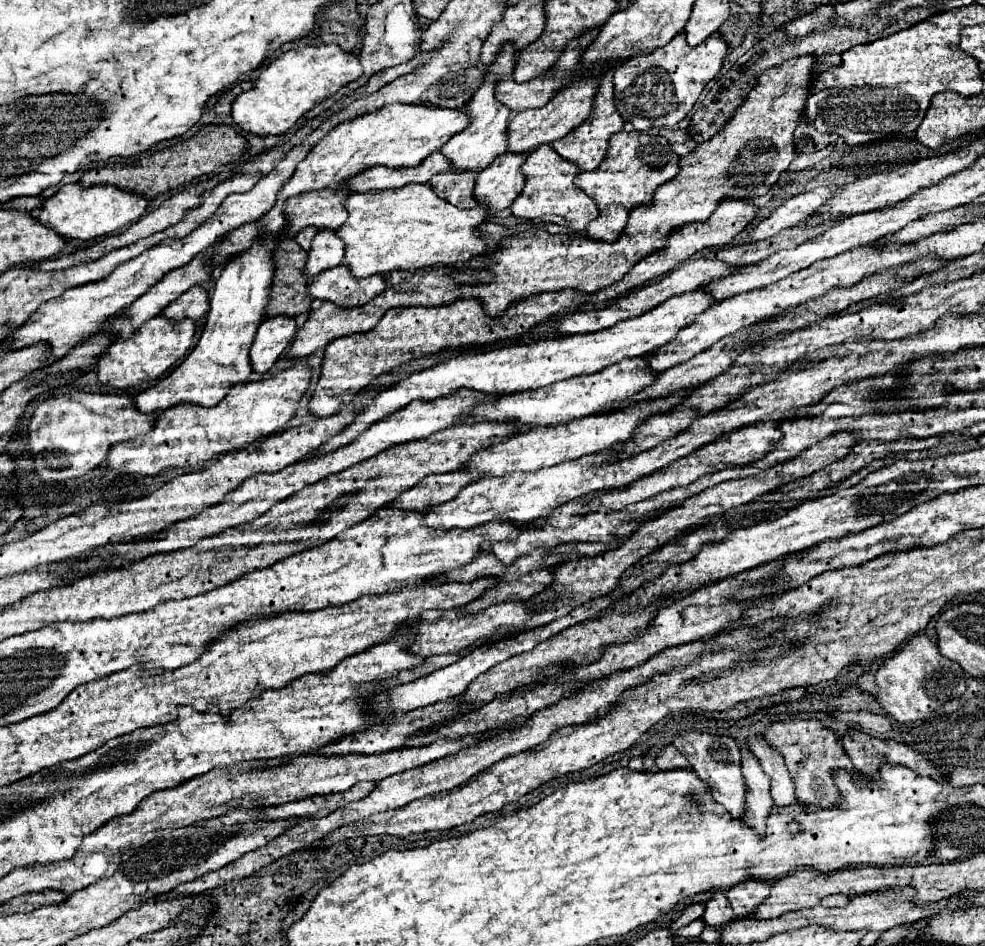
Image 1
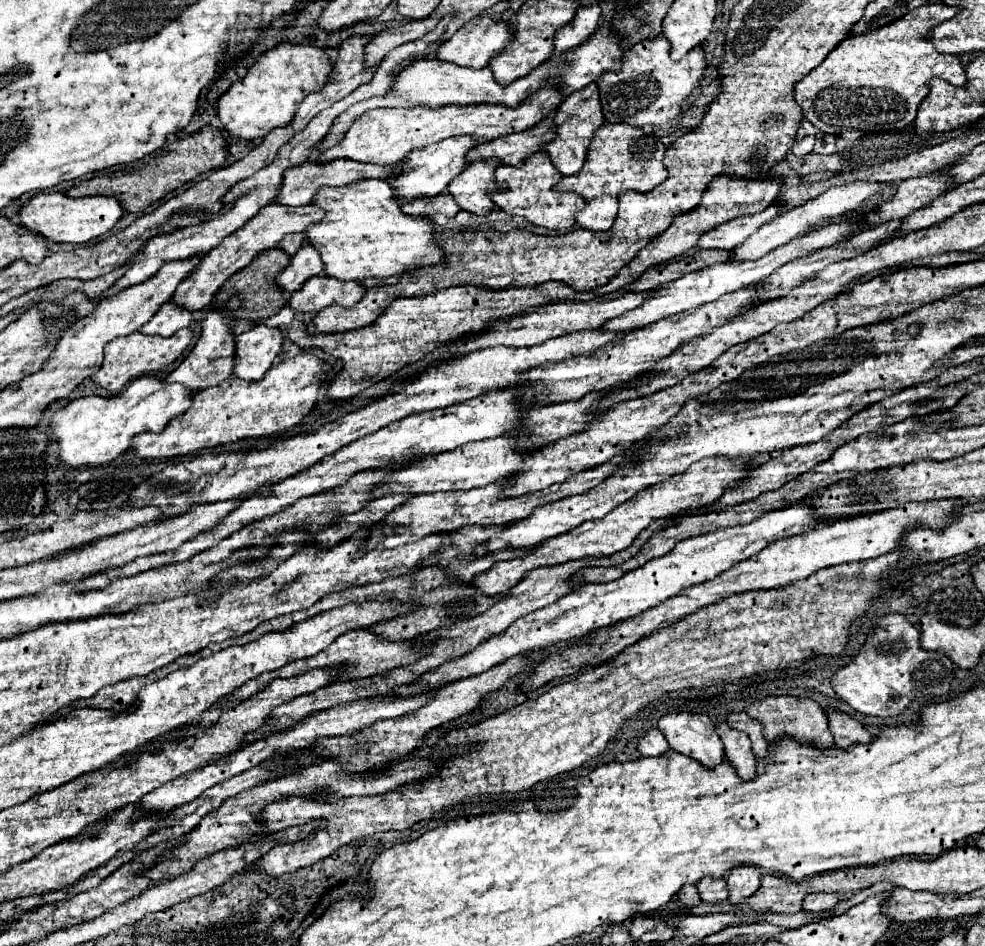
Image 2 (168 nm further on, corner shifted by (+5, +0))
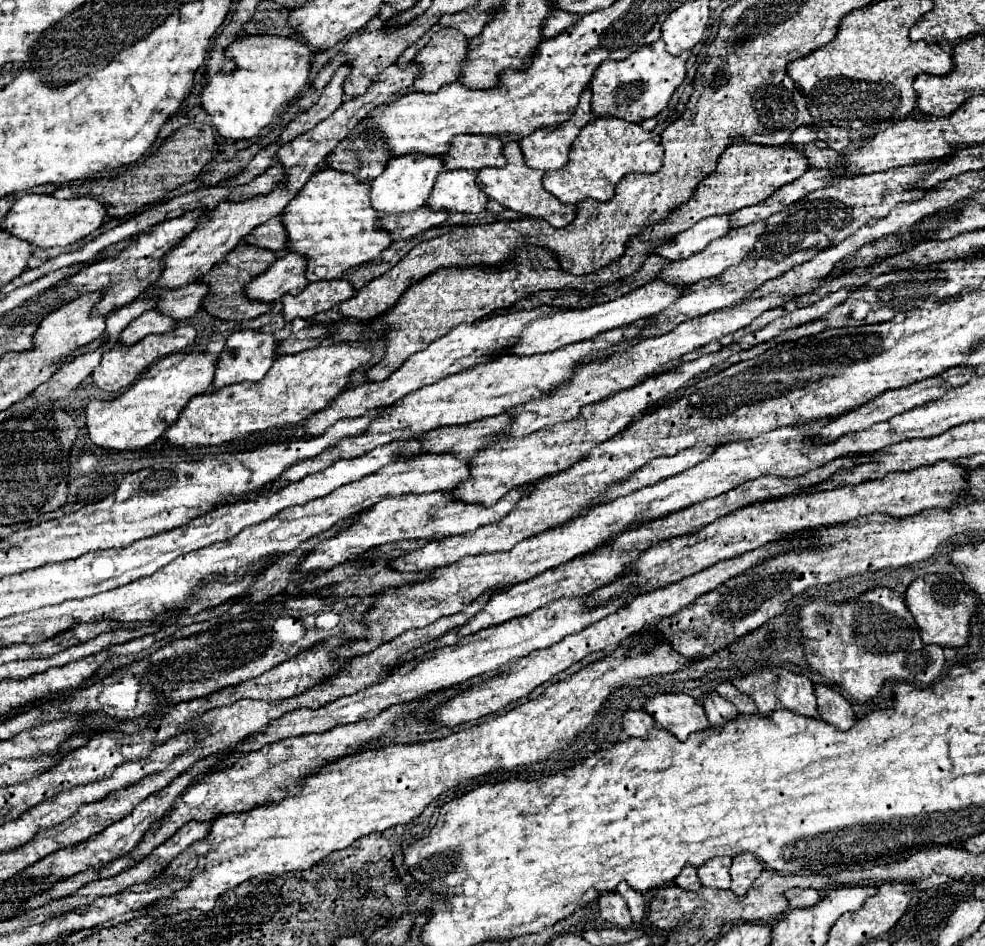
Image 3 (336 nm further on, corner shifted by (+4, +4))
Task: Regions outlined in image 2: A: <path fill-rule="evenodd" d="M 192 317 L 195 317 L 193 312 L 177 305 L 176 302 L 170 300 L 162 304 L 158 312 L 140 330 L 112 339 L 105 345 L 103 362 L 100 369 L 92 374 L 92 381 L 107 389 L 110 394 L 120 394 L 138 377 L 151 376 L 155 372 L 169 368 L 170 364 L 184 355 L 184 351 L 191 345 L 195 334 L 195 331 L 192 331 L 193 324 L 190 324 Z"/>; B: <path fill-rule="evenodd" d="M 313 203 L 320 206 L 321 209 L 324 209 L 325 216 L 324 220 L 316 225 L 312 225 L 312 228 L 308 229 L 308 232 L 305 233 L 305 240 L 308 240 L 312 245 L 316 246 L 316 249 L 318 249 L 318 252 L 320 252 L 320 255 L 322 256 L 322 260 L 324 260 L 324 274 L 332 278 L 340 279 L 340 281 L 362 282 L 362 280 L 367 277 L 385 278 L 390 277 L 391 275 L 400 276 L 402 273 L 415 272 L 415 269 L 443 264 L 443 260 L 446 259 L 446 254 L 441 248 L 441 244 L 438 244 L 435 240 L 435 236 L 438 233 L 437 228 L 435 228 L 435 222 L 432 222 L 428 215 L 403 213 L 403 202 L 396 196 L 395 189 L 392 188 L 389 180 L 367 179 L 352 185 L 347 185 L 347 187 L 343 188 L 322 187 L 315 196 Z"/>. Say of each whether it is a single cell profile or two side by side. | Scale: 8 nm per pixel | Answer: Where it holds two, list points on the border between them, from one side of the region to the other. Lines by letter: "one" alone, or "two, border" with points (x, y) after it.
A: two, border (191, 327), (182, 327), (170, 336), (147, 334), (138, 330)
B: one

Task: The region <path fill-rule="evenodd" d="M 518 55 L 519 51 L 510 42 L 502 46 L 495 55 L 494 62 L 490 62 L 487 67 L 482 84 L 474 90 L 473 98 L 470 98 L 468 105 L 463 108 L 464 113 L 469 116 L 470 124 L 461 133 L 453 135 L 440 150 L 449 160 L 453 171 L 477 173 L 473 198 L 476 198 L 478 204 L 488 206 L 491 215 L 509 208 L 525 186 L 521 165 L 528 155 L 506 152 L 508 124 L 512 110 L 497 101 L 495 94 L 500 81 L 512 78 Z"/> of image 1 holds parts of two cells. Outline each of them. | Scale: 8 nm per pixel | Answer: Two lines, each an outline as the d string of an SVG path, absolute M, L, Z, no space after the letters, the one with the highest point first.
M506 42L504 46L495 55L494 62L490 62L487 67L485 78L482 84L474 90L473 98L470 98L468 105L463 108L464 113L469 116L470 124L461 133L453 135L444 147L441 147L441 154L449 160L452 170L455 172L478 173L491 165L495 157L506 153L508 148L508 124L512 116L512 110L508 106L501 104L496 100L496 88L499 82L512 78L513 69L516 68L516 59L519 51L513 44Z
M503 153L495 157L491 165L477 173L473 198L480 205L488 206L489 214L503 211L517 199L525 186L521 165L528 155Z

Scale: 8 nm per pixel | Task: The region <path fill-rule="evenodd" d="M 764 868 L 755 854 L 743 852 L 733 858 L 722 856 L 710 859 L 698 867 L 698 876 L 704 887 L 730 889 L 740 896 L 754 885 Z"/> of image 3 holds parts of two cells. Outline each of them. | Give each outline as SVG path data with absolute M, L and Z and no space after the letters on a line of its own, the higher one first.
M743 852L733 857L729 868L730 890L739 896L745 895L749 886L754 885L764 868L755 854Z
M714 857L698 867L698 876L702 886L722 890L730 889L729 868L732 857Z

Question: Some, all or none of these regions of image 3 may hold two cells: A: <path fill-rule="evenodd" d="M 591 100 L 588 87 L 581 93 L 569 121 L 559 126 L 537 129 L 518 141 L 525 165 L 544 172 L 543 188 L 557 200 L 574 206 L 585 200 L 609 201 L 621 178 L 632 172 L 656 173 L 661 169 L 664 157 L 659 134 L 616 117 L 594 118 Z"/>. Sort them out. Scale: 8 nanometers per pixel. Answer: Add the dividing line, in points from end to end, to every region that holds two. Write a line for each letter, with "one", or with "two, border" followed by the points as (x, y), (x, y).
A: two, border (594, 118), (572, 140), (568, 152), (568, 160), (563, 166), (544, 172)

